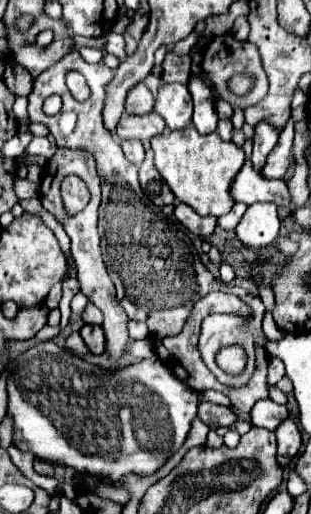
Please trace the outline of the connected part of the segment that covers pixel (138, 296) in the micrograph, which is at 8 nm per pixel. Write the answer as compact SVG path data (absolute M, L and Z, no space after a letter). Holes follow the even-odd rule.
M70 50L66 58L58 60L54 66L40 72L34 80L34 90L28 96L28 114L32 122L44 124L50 134L56 138L58 146L66 148L82 148L94 154L96 168L102 178L102 204L100 204L100 220L98 230L102 238L102 254L108 268L108 274L116 286L118 302L126 310L130 320L138 320L148 324L152 336L174 336L174 332L182 330L182 324L186 322L192 304L196 302L196 296L206 296L208 290L222 290L236 294L242 302L250 304L254 310L254 316L250 322L240 322L240 318L234 318L230 314L214 314L204 320L204 334L200 334L200 356L208 370L218 378L218 382L226 386L244 386L250 376L256 370L256 346L266 348L266 336L262 332L262 318L264 318L264 304L258 296L252 296L248 290L232 284L218 282L208 268L202 264L192 240L178 228L170 226L168 218L162 214L162 210L148 200L144 200L144 192L138 184L138 168L128 162L122 154L120 144L112 138L112 134L102 124L102 106L104 106L104 86L112 78L112 70L104 62L88 64L78 50ZM68 70L78 70L88 80L88 86L92 88L92 96L86 102L76 102L66 84L64 74ZM46 94L60 94L64 100L64 108L56 114L46 118L42 114L42 100ZM228 344L242 344L248 354L246 370L240 378L226 376L214 362L214 354L218 348Z

